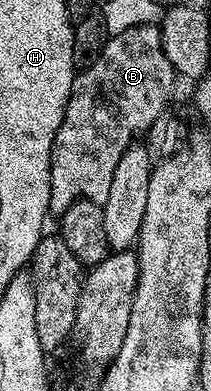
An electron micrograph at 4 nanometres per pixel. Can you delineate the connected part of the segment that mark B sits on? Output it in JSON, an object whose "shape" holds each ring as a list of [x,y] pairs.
{"shape":[[[155,24],[130,26],[116,36],[109,36],[98,62],[94,66],[77,71],[76,81],[72,84],[66,114],[58,134],[54,134],[50,154],[50,178],[48,179],[48,211],[59,218],[76,200],[86,200],[89,205],[102,206],[110,198],[110,182],[118,166],[118,158],[131,148],[136,136],[147,133],[151,124],[168,108],[172,96],[174,73],[170,58],[162,50],[160,29]]]}

